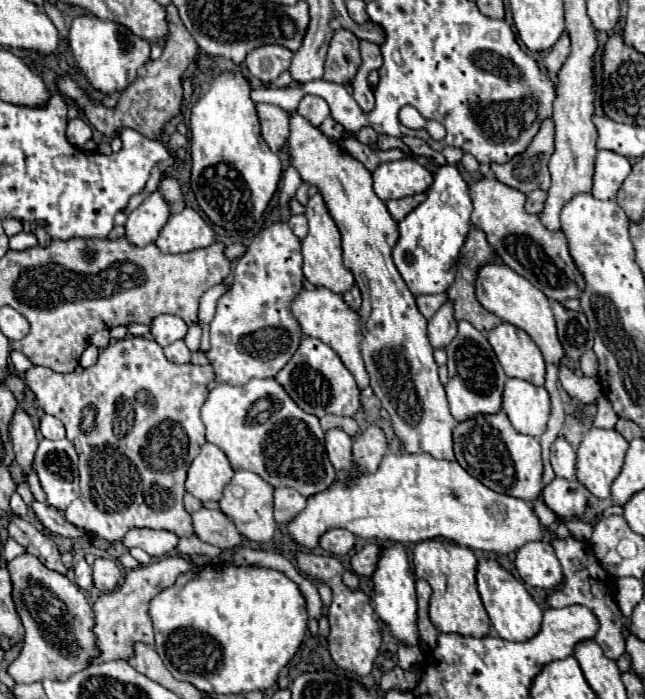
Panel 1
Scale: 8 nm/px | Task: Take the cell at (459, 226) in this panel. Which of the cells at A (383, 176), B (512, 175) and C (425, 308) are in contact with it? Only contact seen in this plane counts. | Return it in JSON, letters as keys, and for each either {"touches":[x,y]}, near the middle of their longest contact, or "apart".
{"A":{"touches":[433,182]},"B":"apart","C":{"touches":[429,294]}}

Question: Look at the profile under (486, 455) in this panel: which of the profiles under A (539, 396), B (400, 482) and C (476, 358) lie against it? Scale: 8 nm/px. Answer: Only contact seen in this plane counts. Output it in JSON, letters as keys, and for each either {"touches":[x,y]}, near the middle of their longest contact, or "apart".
{"A":{"touches":[515,427]},"B":{"touches":[488,486]},"C":{"touches":[478,414]}}

